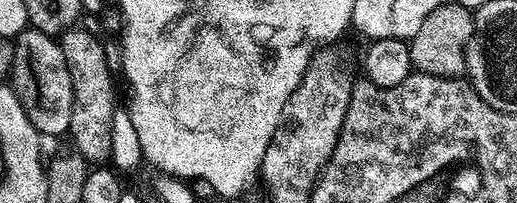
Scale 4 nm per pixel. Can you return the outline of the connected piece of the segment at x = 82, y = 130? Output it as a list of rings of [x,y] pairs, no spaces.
[[[75,26],[63,32],[60,43],[64,50],[64,62],[68,62],[68,74],[72,74],[72,122],[69,139],[74,139],[73,147],[91,165],[98,166],[111,159],[110,147],[116,129],[114,123],[114,76],[110,73],[110,60],[106,57],[106,48],[98,41],[95,33],[88,32],[81,26]]]

